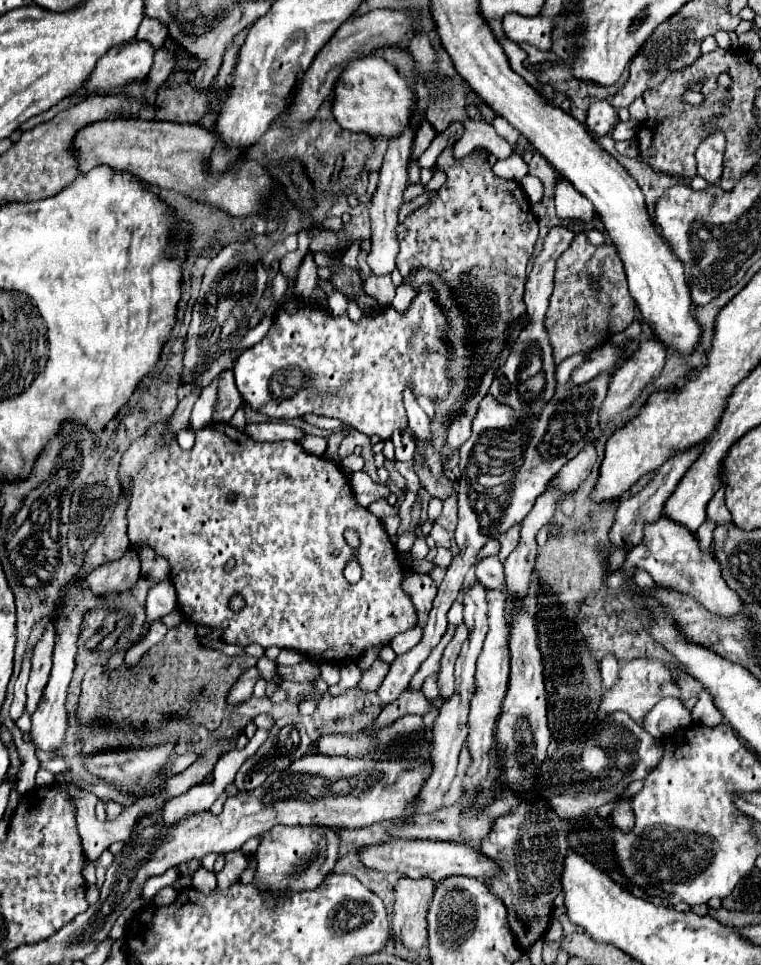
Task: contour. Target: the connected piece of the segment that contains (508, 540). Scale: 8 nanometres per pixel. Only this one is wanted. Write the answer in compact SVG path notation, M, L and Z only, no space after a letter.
M520 523L512 525L506 533L500 535L500 543L502 543L502 549L498 553L498 559L504 563L506 561L506 555L510 555L510 551L518 545L518 537L520 537Z

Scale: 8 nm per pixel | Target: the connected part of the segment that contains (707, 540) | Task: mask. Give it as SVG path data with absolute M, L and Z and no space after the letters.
M706 520L697 530L696 536L700 543L700 549L709 549L713 541L713 531L716 525L711 520Z

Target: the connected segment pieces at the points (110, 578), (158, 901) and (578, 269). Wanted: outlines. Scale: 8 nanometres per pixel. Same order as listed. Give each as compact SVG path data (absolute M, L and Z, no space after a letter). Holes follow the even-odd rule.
M126 551L120 559L94 569L80 585L84 589L88 587L96 597L102 597L106 593L130 591L136 587L138 579L140 579L138 553Z
M164 887L153 897L152 904L155 907L170 905L170 903L174 903L176 895L178 895L178 893L176 893L172 887Z
M578 233L574 237L574 243L558 257L556 273L554 273L554 293L550 297L550 309L546 315L546 329L550 335L552 349L554 349L554 363L560 365L570 355L598 347L600 343L608 341L614 333L624 331L634 319L636 319L636 301L628 291L624 267L622 267L622 261L618 259L616 247L614 245L598 245L598 247L590 245L586 241L586 235ZM590 279L596 279L600 283L598 293L594 293L590 289L590 285L588 285Z

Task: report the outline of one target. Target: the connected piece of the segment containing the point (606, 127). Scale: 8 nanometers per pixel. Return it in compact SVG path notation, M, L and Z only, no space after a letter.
M606 99L590 105L588 117L586 117L586 127L592 135L596 135L596 137L608 135L616 123L618 123L618 111L614 111L614 107Z

